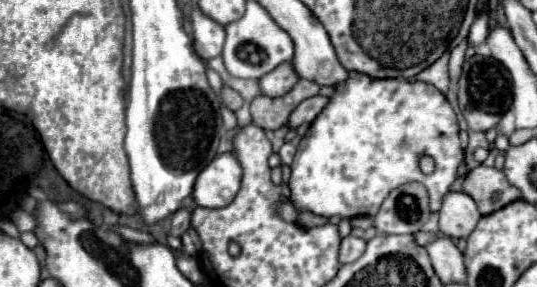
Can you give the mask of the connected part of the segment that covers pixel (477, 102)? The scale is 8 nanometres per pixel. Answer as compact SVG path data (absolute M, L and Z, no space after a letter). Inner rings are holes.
M473 56L473 58L465 60L457 92L459 92L459 104L463 110L463 116L471 130L487 132L489 128L499 124L501 116L507 112L507 108L511 106L511 100L513 100L511 86L513 86L511 74L501 62L497 62L493 58L483 58L483 56Z

